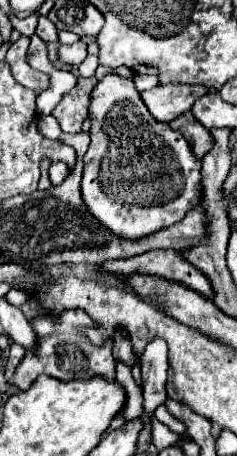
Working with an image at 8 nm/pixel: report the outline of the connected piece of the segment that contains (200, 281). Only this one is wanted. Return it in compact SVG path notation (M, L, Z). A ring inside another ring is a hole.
M166 249L166 251L150 251L144 255L136 255L132 259L118 259L112 261L110 271L122 271L122 273L130 273L130 271L146 271L152 275L162 275L166 279L178 281L178 283L186 283L190 289L196 289L200 295L214 299L214 291L212 285L208 281L208 277L196 269L192 263L188 263L178 251L174 249Z

